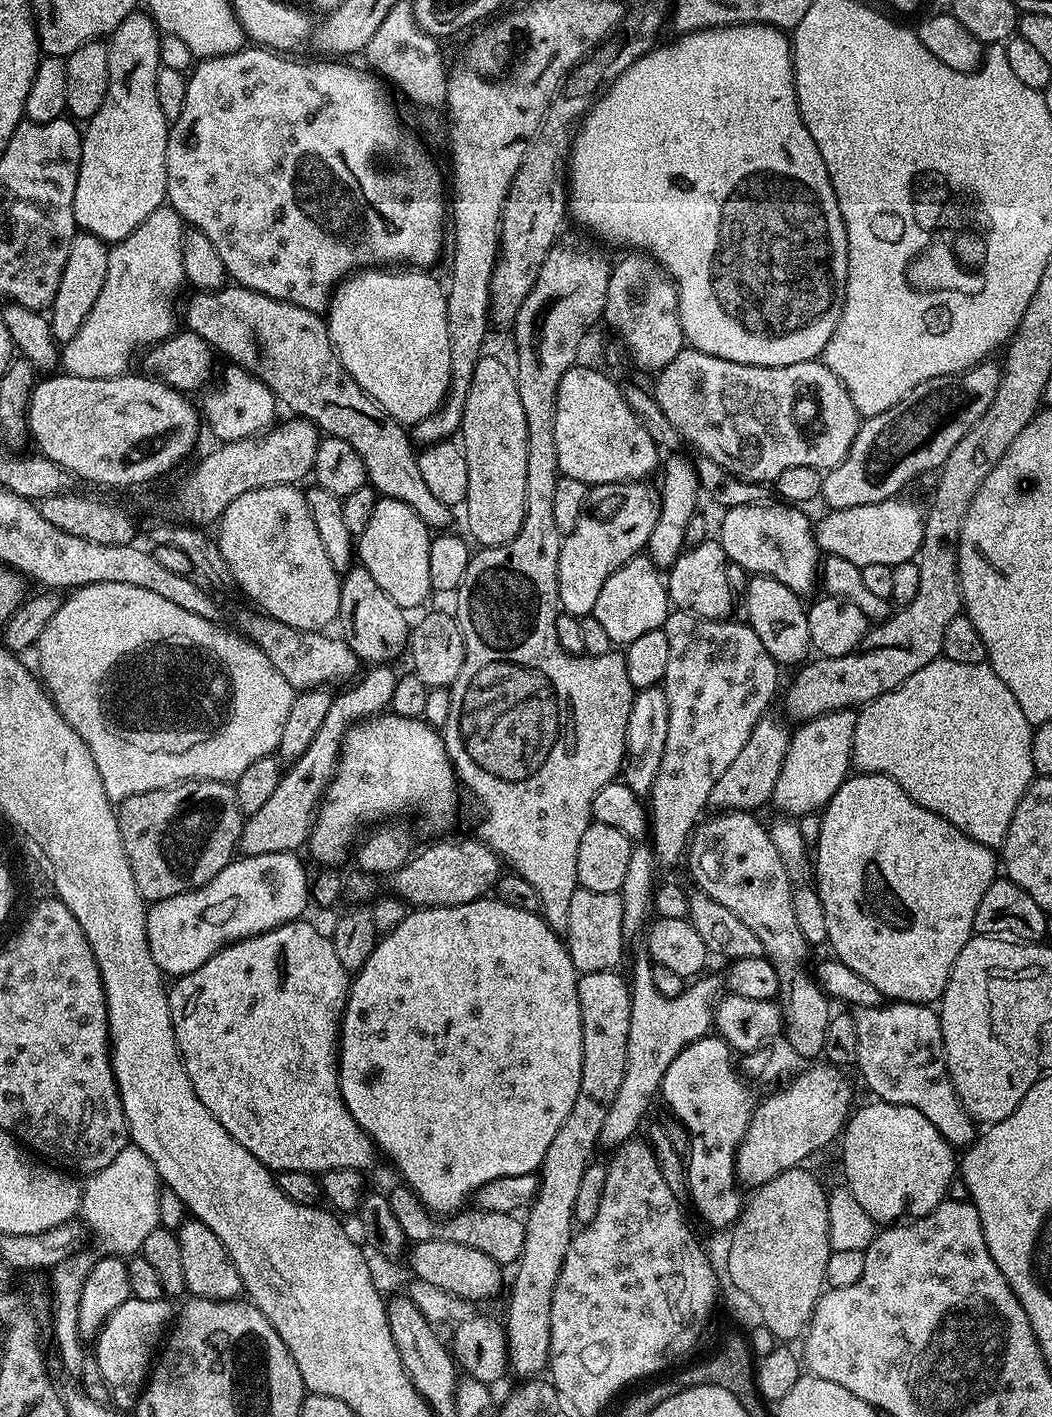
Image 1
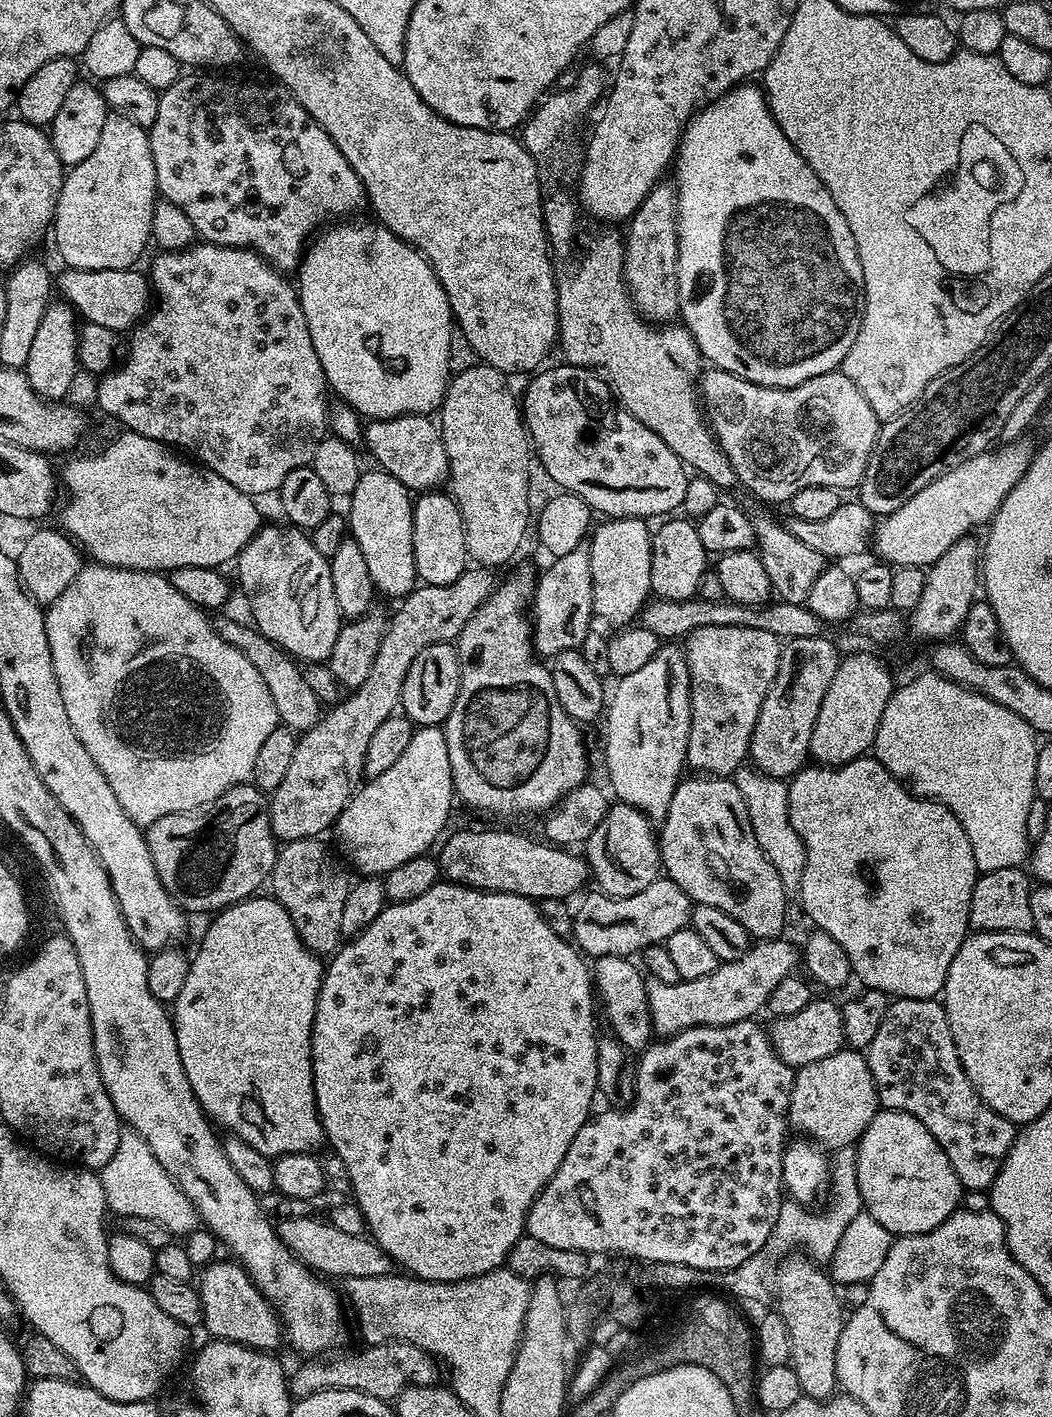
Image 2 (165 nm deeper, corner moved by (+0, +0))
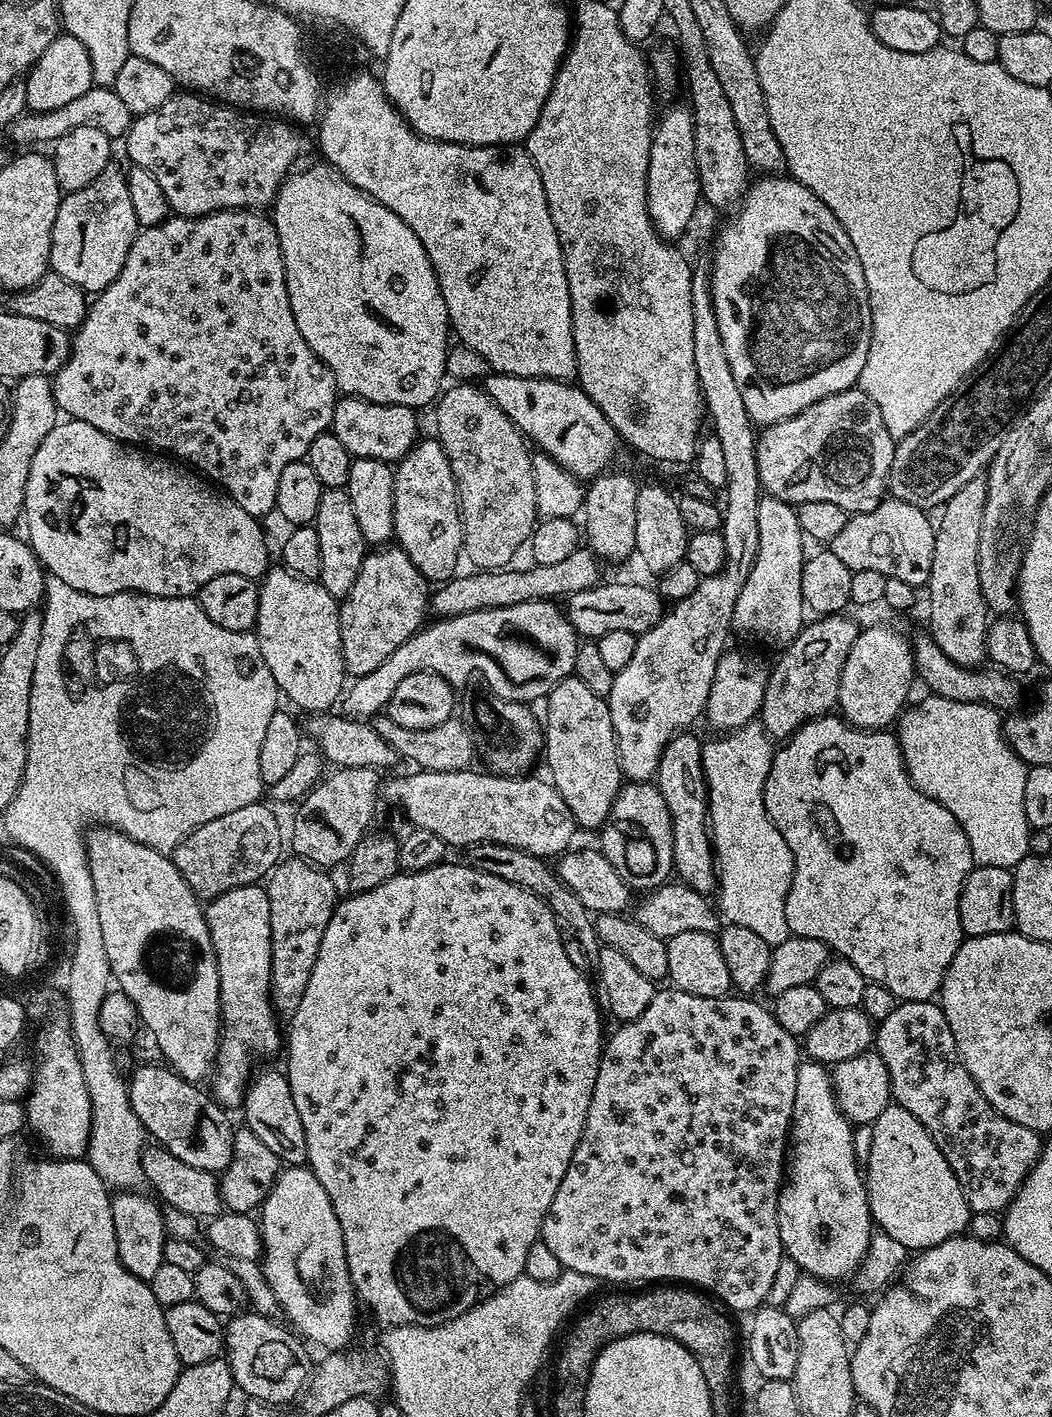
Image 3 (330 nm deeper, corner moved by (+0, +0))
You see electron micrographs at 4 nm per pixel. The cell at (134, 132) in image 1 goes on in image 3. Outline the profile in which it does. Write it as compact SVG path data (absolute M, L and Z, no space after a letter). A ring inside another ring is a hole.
M109 166L86 186L77 192L67 193L60 201L60 209L54 218L54 230L52 231L52 245L48 255L48 263L51 271L60 276L74 287L88 294L99 294L104 291L114 278L122 270L126 262L126 254L132 243L136 241L138 225L134 218L134 208L130 206L130 194L128 190L128 178L122 167Z

